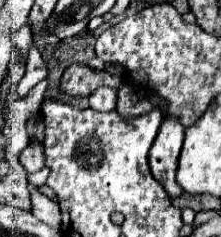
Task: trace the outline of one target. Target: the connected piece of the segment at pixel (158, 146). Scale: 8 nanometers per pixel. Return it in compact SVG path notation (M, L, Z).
M161 123L159 133L149 149L151 173L163 185L163 189L171 199L183 195L181 187L175 181L177 159L183 145L183 133L185 127L181 127L181 123Z

